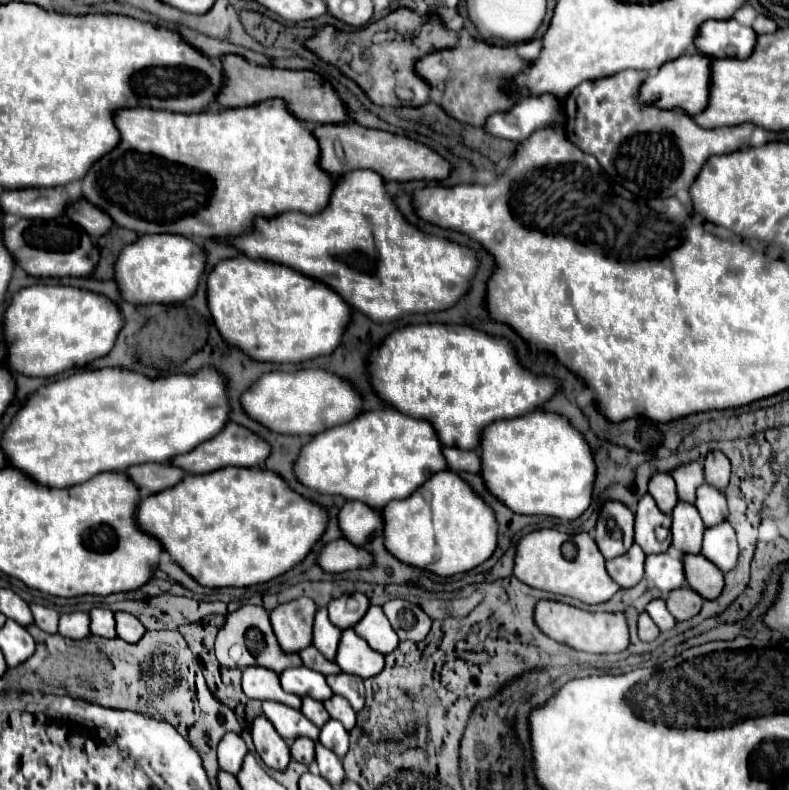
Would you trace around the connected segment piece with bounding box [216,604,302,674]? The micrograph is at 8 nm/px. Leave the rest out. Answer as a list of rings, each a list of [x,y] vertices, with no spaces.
[[[242,606],[234,614],[226,616],[226,624],[216,636],[216,658],[222,666],[228,668],[248,668],[248,666],[264,666],[274,670],[276,674],[284,672],[292,666],[302,666],[302,660],[294,652],[284,652],[276,642],[276,636],[270,626],[270,614],[260,606]]]

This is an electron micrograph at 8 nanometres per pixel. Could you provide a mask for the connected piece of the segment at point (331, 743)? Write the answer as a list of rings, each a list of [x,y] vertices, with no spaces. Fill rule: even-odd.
[[[328,720],[320,730],[320,742],[338,758],[342,758],[348,750],[348,732],[338,720]]]

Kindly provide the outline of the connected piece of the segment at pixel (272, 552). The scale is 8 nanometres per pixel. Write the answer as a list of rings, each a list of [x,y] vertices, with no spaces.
[[[228,466],[228,468],[222,468],[222,470],[216,470],[216,472],[210,472],[210,474],[186,474],[176,486],[172,486],[170,490],[164,490],[162,494],[152,494],[152,496],[146,496],[138,502],[138,508],[136,508],[136,518],[138,518],[138,528],[144,530],[148,536],[154,536],[164,552],[170,554],[172,562],[178,564],[190,578],[194,578],[198,584],[202,586],[208,586],[208,588],[226,588],[226,586],[234,586],[234,588],[246,588],[246,586],[254,586],[254,584],[262,584],[262,582],[268,582],[280,574],[284,574],[286,570],[290,570],[292,566],[296,566],[298,562],[302,562],[306,558],[306,554],[310,552],[310,548],[316,544],[316,540],[320,540],[320,536],[324,534],[326,530],[326,512],[324,508],[320,508],[318,504],[312,504],[310,500],[302,498],[300,494],[292,492],[284,480],[274,474],[274,472],[268,472],[268,470],[262,470],[262,468],[236,468],[236,466]]]

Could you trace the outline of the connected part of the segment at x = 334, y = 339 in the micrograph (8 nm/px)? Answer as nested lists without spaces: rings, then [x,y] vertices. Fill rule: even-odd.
[[[236,256],[218,262],[208,274],[208,310],[220,336],[258,362],[298,364],[332,354],[350,320],[350,308],[336,294],[296,270]]]

